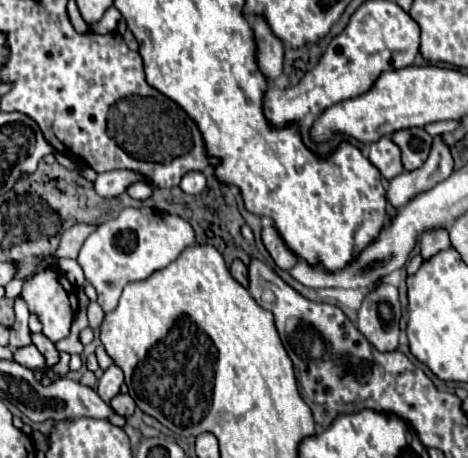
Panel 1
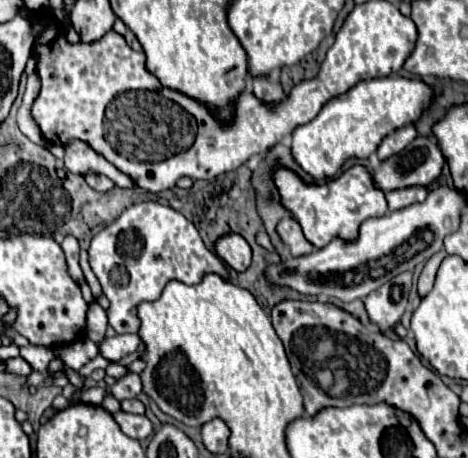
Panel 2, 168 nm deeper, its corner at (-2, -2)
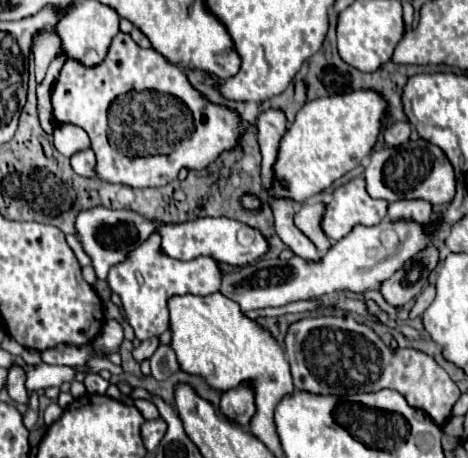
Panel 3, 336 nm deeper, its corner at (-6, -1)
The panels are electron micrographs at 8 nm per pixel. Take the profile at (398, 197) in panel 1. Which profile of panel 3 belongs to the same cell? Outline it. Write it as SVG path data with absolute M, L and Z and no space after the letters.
M396 200L388 206L390 220L416 220L426 222L432 216L432 204L426 200Z

